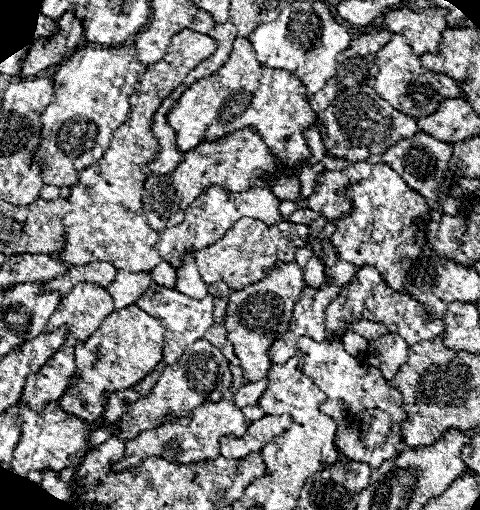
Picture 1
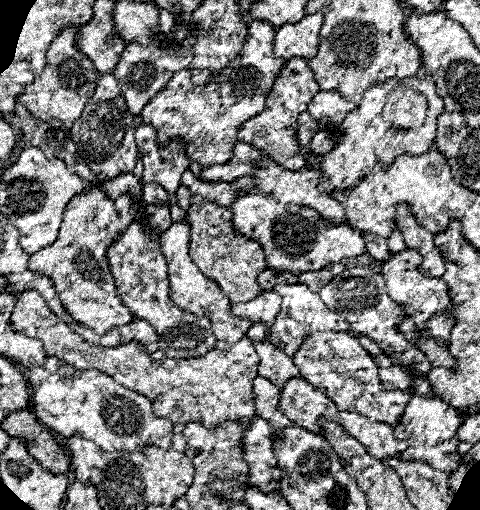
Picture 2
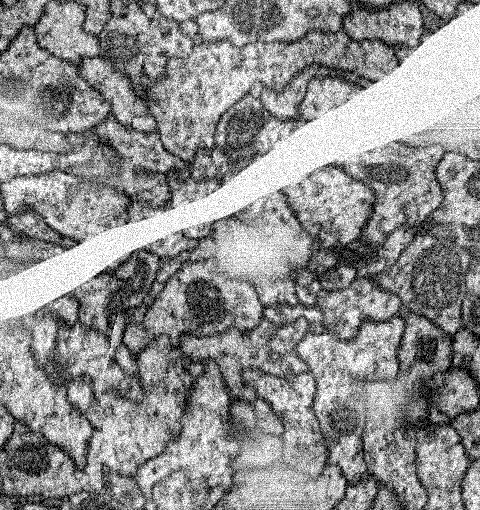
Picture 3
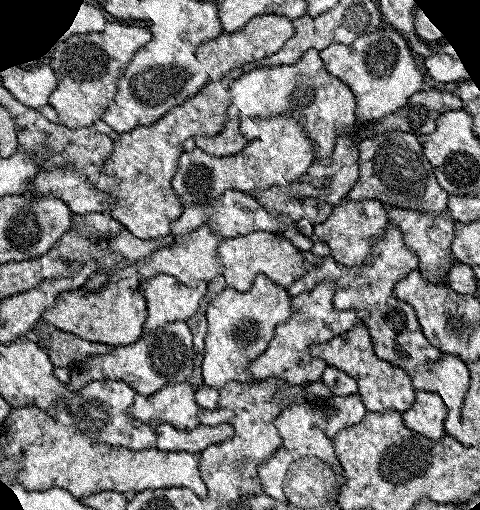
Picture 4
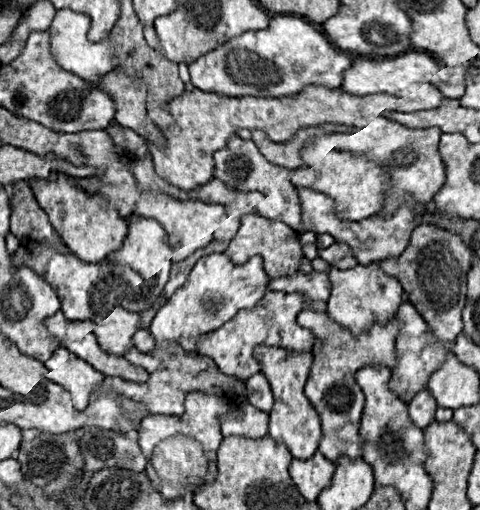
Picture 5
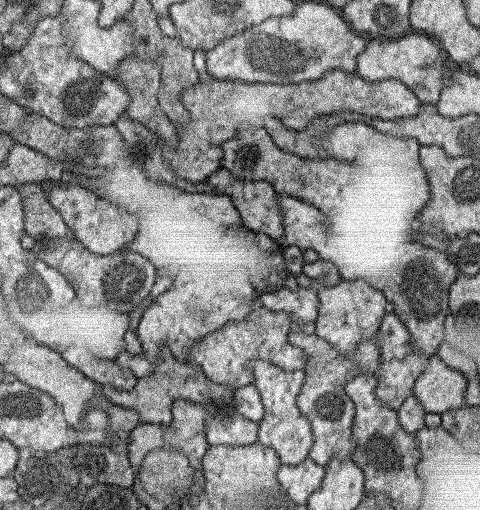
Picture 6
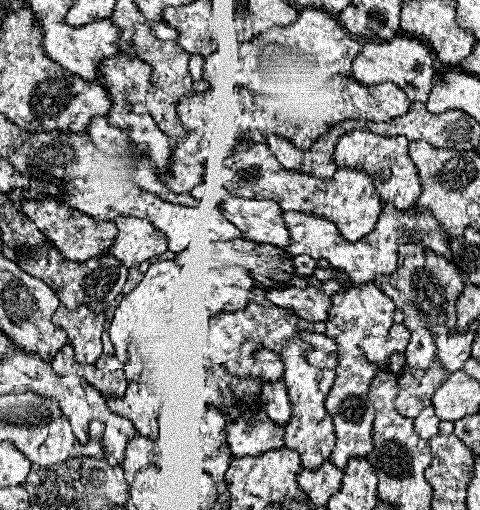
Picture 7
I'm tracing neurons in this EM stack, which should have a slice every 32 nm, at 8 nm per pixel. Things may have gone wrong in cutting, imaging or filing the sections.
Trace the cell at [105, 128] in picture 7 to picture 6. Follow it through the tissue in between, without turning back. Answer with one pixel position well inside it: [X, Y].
[130, 130]

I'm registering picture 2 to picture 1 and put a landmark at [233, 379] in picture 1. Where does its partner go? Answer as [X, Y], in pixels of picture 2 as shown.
[362, 263]

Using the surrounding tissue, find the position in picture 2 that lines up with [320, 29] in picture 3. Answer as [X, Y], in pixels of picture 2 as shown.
[67, 365]

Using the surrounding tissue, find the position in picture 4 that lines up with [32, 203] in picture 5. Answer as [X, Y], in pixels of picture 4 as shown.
[59, 334]

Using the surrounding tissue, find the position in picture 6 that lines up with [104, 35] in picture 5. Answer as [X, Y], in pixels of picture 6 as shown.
[116, 22]

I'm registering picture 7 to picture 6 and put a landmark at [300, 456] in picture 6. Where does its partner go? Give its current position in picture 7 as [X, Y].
[321, 459]

